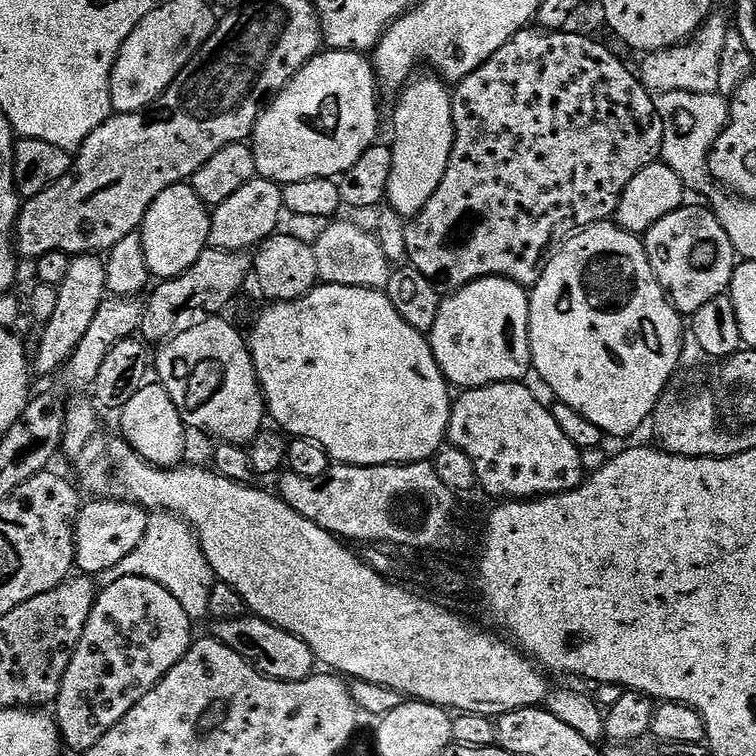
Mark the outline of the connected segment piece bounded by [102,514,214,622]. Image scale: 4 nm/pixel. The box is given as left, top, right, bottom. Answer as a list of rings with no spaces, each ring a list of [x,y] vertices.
[[[156,514],[149,519],[146,526],[146,534],[142,542],[118,566],[106,570],[103,574],[105,581],[121,580],[127,576],[137,576],[146,578],[150,582],[158,582],[174,598],[178,598],[182,610],[193,622],[200,622],[208,616],[210,606],[210,590],[214,583],[212,568],[208,564],[208,559],[204,557],[203,550],[200,549],[200,540],[195,531],[189,528],[179,516],[175,514]]]

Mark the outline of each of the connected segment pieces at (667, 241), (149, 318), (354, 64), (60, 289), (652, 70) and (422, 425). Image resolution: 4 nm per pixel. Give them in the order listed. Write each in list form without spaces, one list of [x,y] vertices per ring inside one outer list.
[[[685,206],[674,214],[666,214],[649,232],[643,233],[644,252],[656,281],[664,288],[664,295],[672,301],[673,308],[681,314],[694,314],[714,298],[725,295],[732,285],[732,275],[738,263],[738,257],[726,230],[718,222],[716,215],[707,207],[691,208]]]
[[[207,247],[204,253],[181,276],[157,283],[151,289],[152,297],[144,304],[144,317],[139,335],[149,345],[163,346],[178,334],[186,334],[194,326],[219,317],[220,312],[240,292],[244,279],[250,276],[250,260],[238,252],[223,252],[220,248]]]
[[[321,50],[310,62],[306,62],[306,66],[302,66],[302,70],[298,70],[298,74],[294,74],[292,81],[287,84],[283,90],[272,99],[271,104],[264,109],[264,112],[258,118],[256,129],[252,131],[250,137],[250,147],[254,154],[254,162],[256,163],[256,174],[259,179],[272,180],[281,186],[293,184],[294,182],[306,182],[307,180],[331,180],[339,178],[350,170],[350,166],[354,166],[354,162],[358,162],[358,158],[362,158],[362,154],[366,154],[366,150],[377,143],[380,132],[380,92],[378,81],[376,79],[376,69],[373,61],[369,59],[365,53],[353,52],[337,52],[335,50]]]
[[[96,254],[74,256],[67,261],[68,269],[64,272],[60,284],[56,288],[58,294],[58,307],[54,309],[54,318],[43,325],[40,336],[40,345],[34,352],[34,368],[42,375],[48,376],[51,372],[59,373],[74,354],[78,342],[86,338],[86,330],[90,330],[90,322],[94,322],[94,314],[98,314],[98,306],[106,298],[106,270],[104,260]]]
[[[709,15],[696,35],[675,48],[649,52],[638,67],[640,81],[653,94],[661,92],[693,92],[710,94],[720,84],[720,67],[724,64],[724,47],[728,44],[728,20],[724,16]]]
[[[321,283],[319,286],[307,292],[301,300],[286,300],[283,302],[272,302],[267,305],[269,308],[261,314],[256,320],[256,325],[252,328],[252,336],[250,332],[250,347],[252,349],[252,361],[256,367],[256,377],[260,380],[260,389],[264,391],[264,403],[266,405],[267,415],[270,417],[279,431],[287,434],[289,437],[298,440],[313,440],[318,446],[322,446],[322,450],[326,450],[329,461],[337,464],[353,464],[354,466],[386,466],[387,464],[418,464],[421,462],[428,462],[433,459],[432,455],[439,450],[440,447],[445,447],[448,439],[448,423],[450,422],[450,414],[452,413],[453,397],[448,396],[450,391],[450,385],[447,380],[444,379],[442,370],[438,366],[438,362],[434,358],[432,353],[432,346],[429,337],[423,332],[414,330],[414,326],[410,326],[410,322],[406,322],[402,318],[402,314],[398,314],[398,310],[394,310],[394,306],[390,302],[387,291],[377,290],[375,288],[355,288],[354,286],[342,286],[341,284],[326,284]]]

